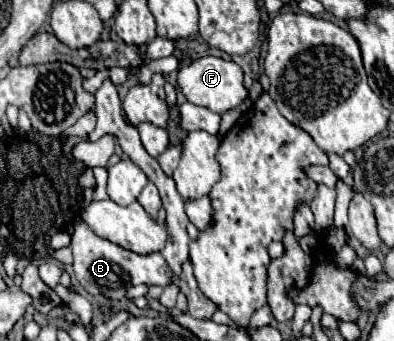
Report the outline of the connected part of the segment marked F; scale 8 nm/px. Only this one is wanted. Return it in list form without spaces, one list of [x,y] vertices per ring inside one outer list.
[[[215,56],[197,58],[177,72],[177,88],[183,92],[183,96],[197,106],[205,106],[217,114],[223,114],[231,108],[237,108],[245,98],[247,90],[243,86],[243,70],[233,60],[223,60]]]

